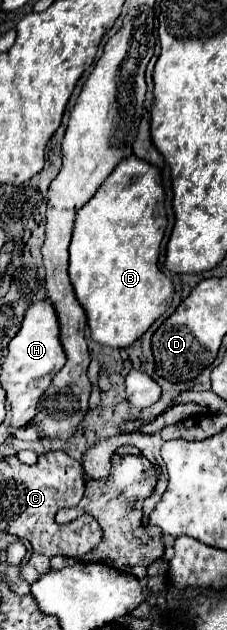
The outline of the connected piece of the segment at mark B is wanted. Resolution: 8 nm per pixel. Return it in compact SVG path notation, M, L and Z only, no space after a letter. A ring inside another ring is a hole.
M135 155L123 159L111 175L101 183L97 193L77 213L69 257L69 279L79 303L87 313L87 325L91 339L107 347L129 347L135 343L153 321L165 313L173 301L173 281L165 277L157 267L159 245L167 227L165 215L165 191L161 185L161 171L137 159Z

